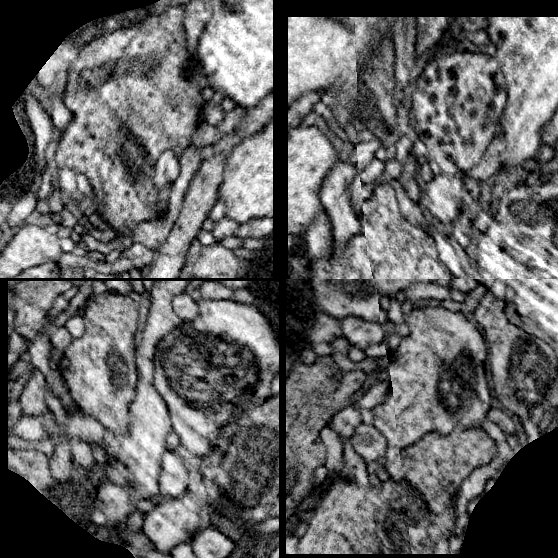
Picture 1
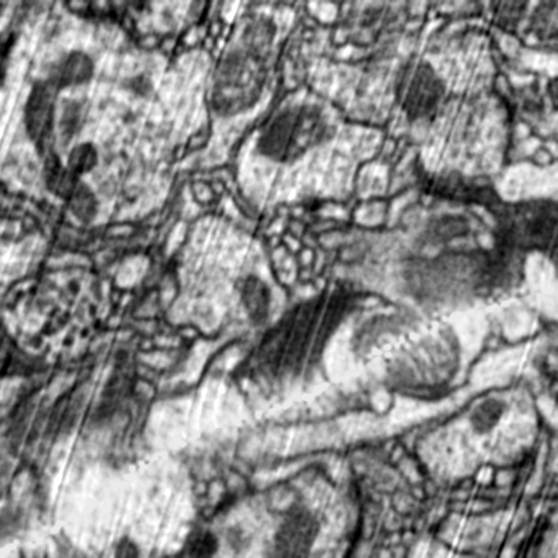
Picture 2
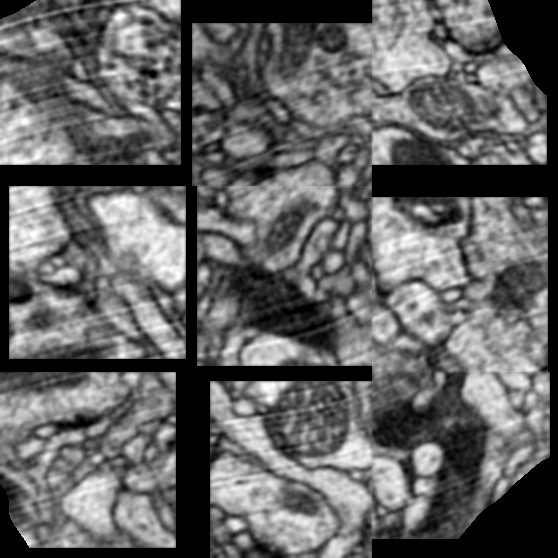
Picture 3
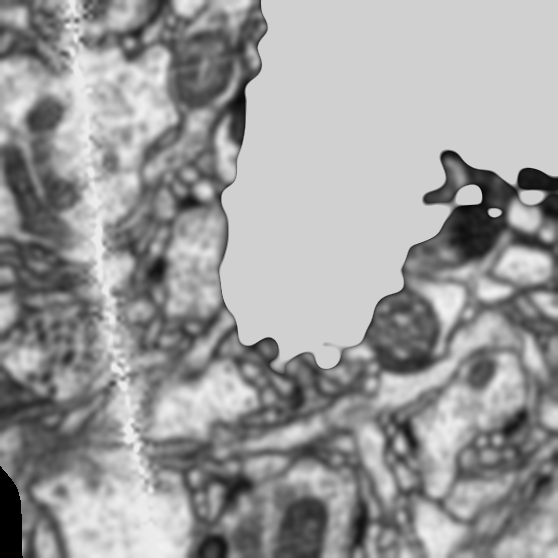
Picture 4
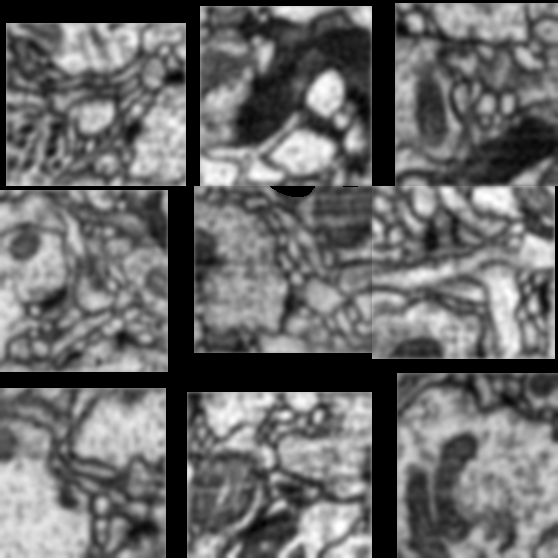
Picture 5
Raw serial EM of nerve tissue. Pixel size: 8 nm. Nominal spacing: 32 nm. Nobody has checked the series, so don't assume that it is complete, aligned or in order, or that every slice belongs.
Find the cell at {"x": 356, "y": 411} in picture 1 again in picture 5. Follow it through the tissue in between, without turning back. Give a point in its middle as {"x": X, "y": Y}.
{"x": 551, "y": 31}

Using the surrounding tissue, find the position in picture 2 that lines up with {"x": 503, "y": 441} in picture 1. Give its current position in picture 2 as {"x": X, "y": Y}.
{"x": 300, "y": 59}

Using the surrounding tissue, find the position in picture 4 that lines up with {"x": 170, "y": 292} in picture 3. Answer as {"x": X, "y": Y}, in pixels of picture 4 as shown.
{"x": 264, "y": 408}

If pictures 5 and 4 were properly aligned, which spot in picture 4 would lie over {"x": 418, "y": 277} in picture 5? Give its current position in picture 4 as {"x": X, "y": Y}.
{"x": 293, "y": 435}

